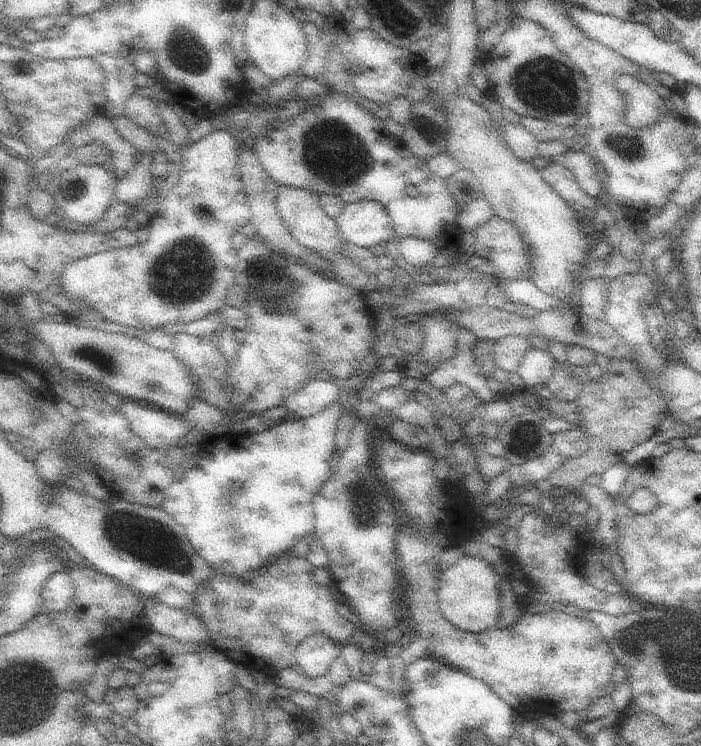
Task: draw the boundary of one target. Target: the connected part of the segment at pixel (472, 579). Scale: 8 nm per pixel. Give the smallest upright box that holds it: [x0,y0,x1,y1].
[437,555,502,633]

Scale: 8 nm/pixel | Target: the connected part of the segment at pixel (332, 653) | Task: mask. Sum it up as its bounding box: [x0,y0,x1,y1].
[296,632,342,678]

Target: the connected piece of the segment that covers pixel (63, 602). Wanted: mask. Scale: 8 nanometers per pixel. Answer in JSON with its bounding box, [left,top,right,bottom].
[42,573,76,612]

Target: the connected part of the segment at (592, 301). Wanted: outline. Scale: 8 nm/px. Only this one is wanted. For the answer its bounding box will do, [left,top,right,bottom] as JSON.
[578,276,611,322]

